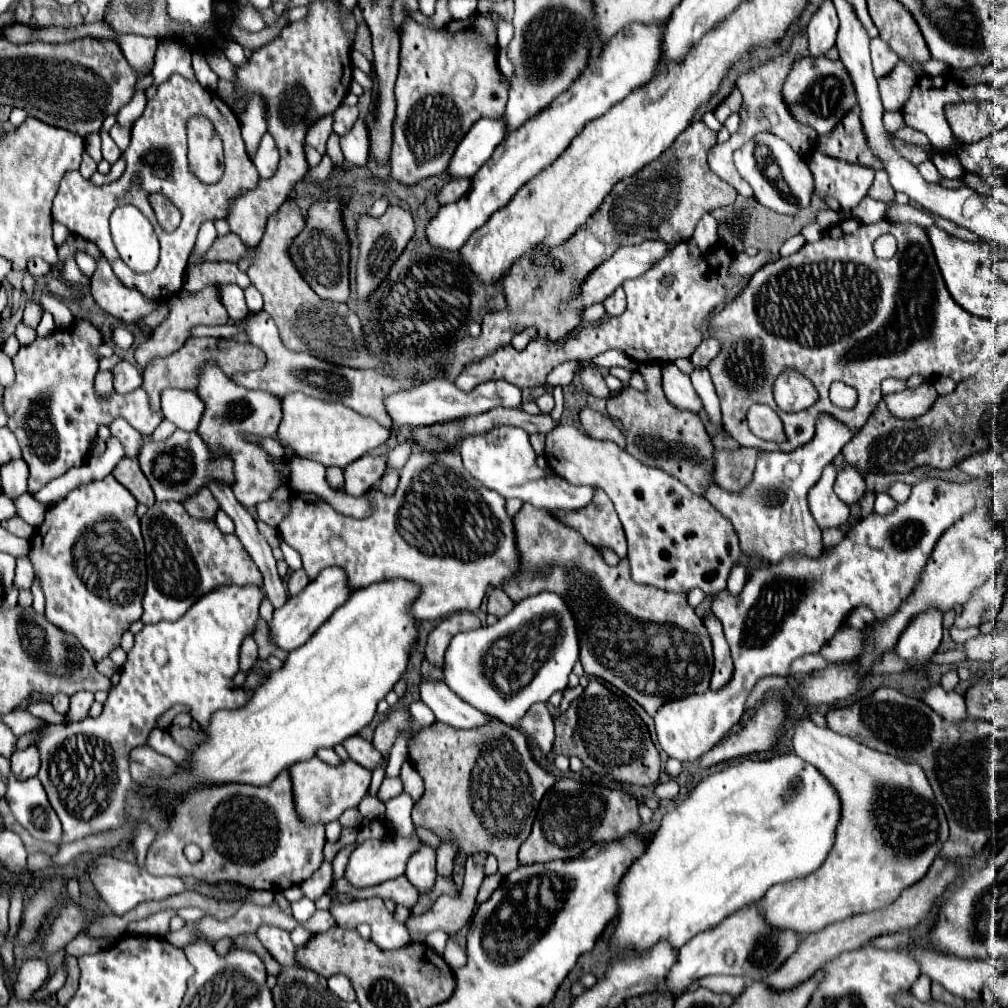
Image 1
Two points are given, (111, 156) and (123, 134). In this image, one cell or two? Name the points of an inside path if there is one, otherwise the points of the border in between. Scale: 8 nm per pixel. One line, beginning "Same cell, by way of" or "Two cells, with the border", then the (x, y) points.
Two cells, with the border (109, 132), (110, 136), (116, 141), (116, 144), (120, 147), (120, 150), (123, 151)

